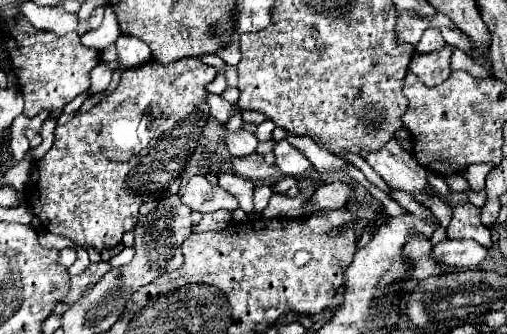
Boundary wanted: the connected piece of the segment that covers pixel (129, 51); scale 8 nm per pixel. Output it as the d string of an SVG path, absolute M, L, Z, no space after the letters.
M119 35L115 43L117 43L119 69L137 67L151 61L151 49L141 39L131 37L131 35Z

